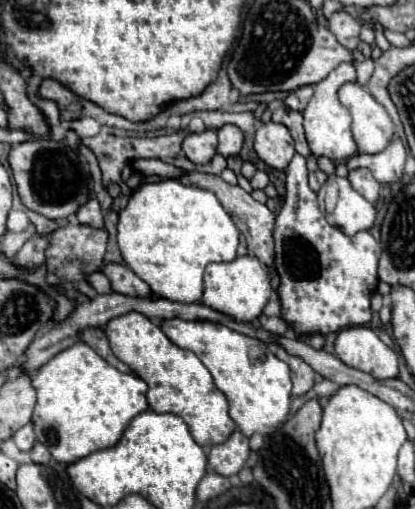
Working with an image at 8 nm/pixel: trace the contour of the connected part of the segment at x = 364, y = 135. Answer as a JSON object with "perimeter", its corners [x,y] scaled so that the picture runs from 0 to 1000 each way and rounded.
{"perimeter":[[[834,161],[814,177],[814,193],[819,204],[848,224],[848,263],[863,283],[863,299],[920,299],[949,267],[949,244],[925,208],[911,204],[863,161]]]}

